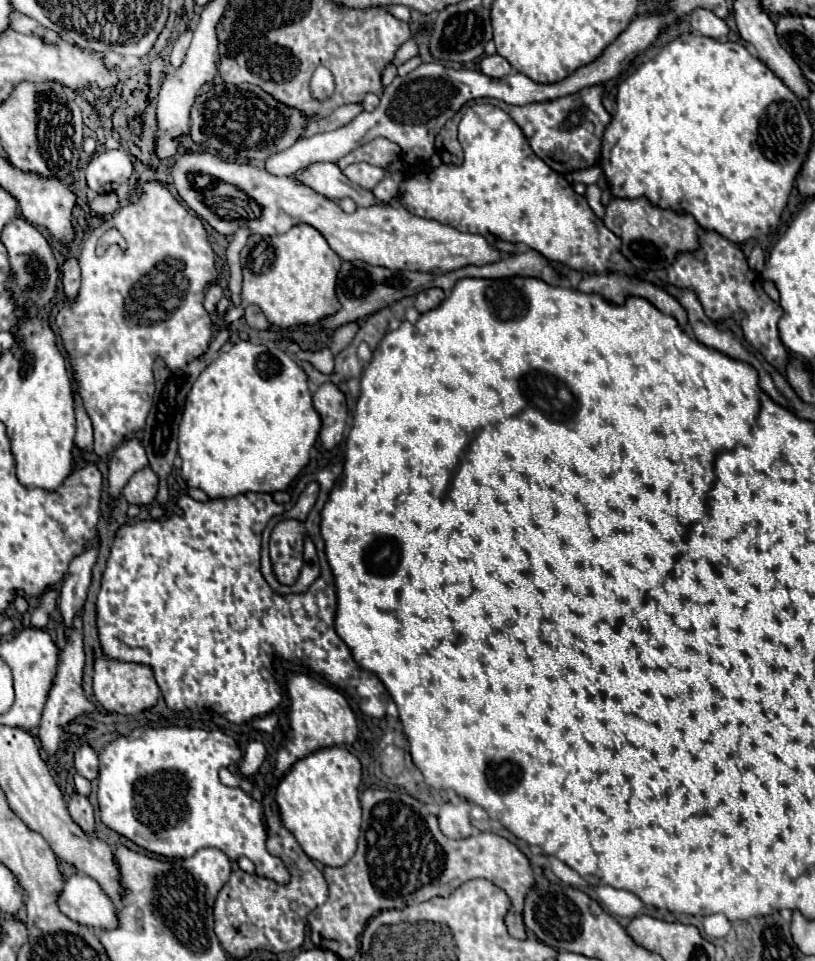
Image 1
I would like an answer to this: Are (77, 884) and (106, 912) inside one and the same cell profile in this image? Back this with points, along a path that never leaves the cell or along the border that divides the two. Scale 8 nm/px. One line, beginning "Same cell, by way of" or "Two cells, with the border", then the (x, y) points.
Same cell, by way of (88, 902)

